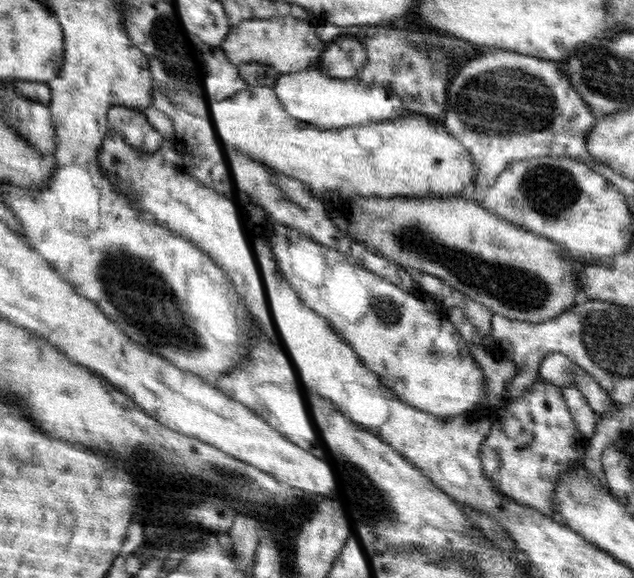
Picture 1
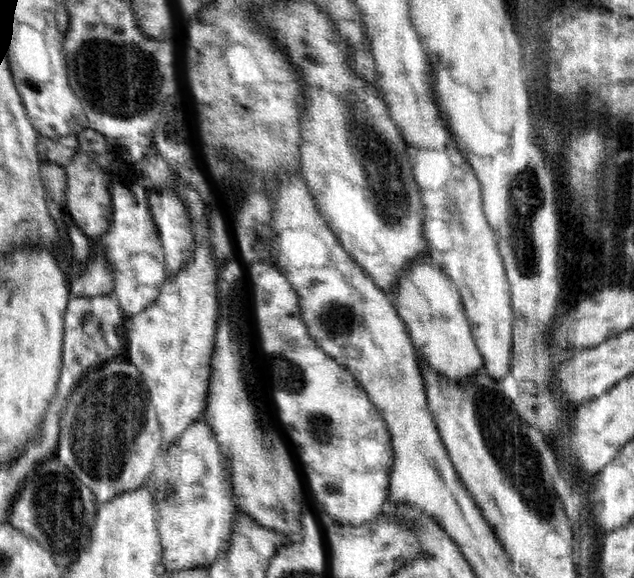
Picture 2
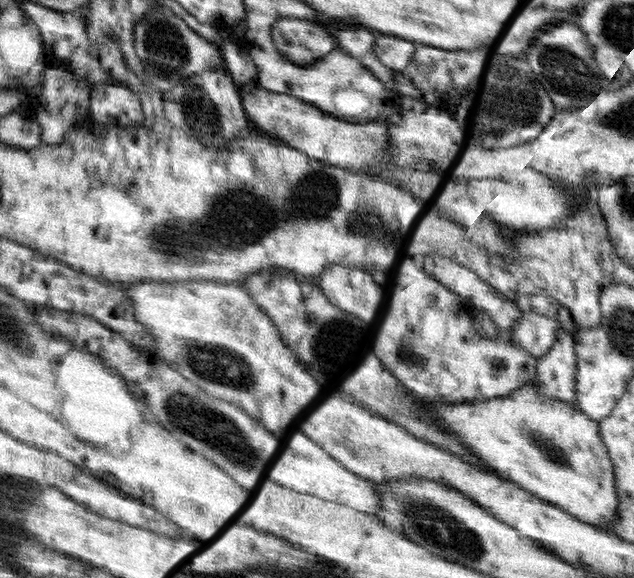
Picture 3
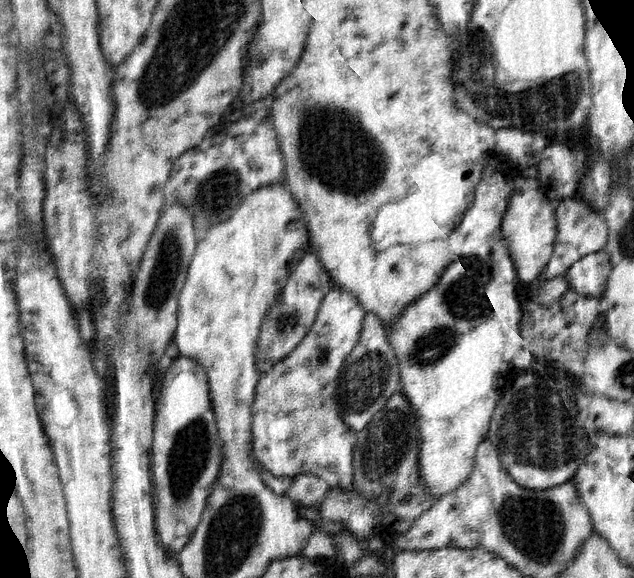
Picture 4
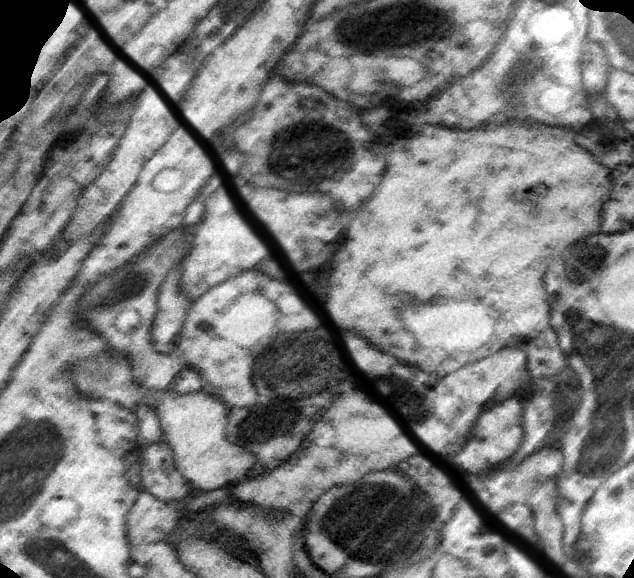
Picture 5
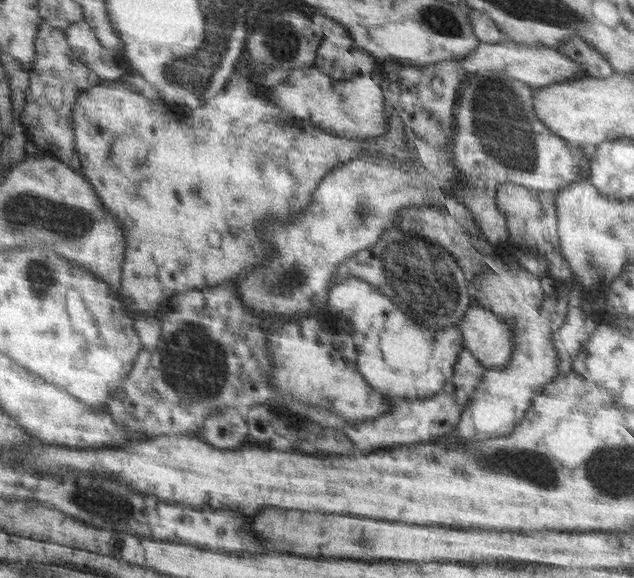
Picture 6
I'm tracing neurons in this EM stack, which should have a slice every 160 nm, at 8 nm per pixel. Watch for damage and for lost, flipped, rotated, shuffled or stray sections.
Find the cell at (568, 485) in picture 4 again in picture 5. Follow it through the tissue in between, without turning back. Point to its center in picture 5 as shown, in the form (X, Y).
(276, 544)

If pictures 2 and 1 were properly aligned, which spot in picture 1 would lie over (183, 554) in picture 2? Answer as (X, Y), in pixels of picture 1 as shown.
(605, 217)

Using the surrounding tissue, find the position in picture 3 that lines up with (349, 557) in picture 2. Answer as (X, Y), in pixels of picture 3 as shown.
(555, 385)

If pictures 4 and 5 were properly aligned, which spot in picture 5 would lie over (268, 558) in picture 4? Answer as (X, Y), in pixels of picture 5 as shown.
(96, 420)

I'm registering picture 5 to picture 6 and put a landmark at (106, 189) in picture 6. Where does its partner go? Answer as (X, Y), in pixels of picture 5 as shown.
(514, 159)

